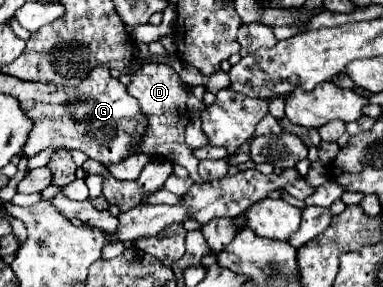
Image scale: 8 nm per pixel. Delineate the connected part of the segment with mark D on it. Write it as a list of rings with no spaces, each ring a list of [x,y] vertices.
[[[143,63],[143,67],[133,73],[131,83],[127,85],[127,93],[139,101],[141,113],[147,115],[147,121],[149,121],[145,135],[135,145],[135,149],[129,147],[129,153],[135,151],[135,153],[145,153],[145,155],[165,157],[173,163],[187,167],[187,171],[189,171],[189,175],[195,184],[204,183],[204,180],[199,177],[199,171],[197,171],[199,159],[193,157],[193,149],[189,145],[185,145],[185,141],[183,141],[189,115],[187,115],[187,107],[185,107],[187,93],[183,89],[183,81],[179,79],[179,75],[169,65]]]

